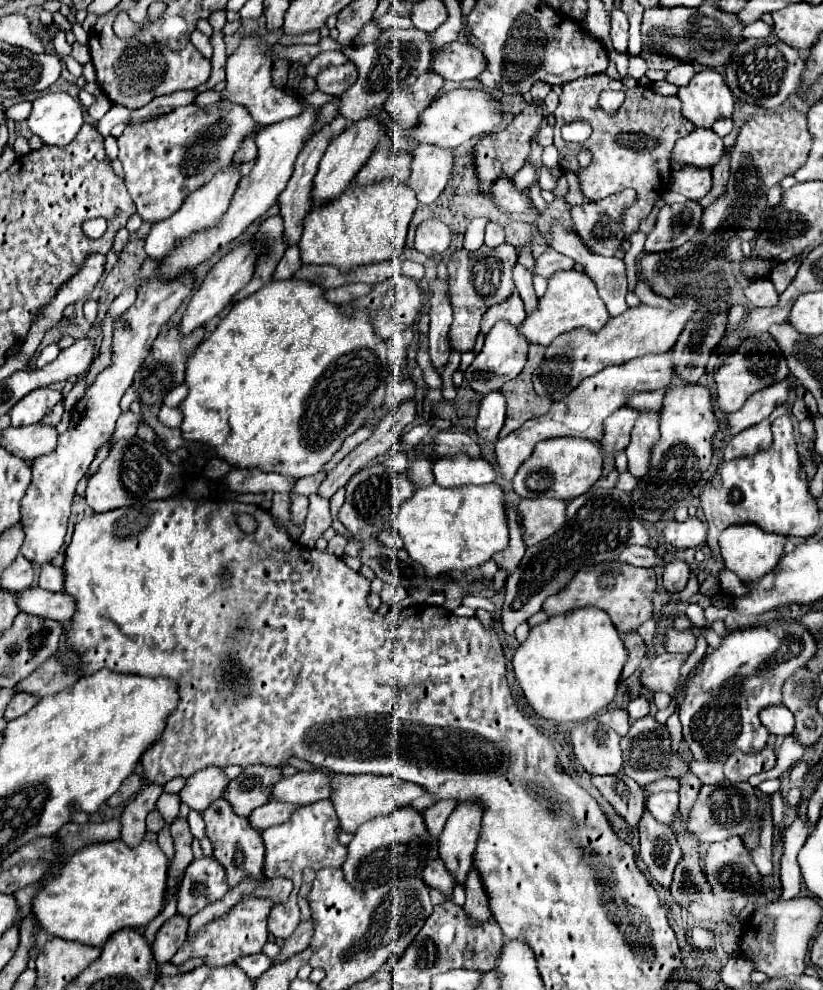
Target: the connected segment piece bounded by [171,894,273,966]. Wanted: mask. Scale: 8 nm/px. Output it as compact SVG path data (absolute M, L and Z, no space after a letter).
M245 896L243 900L239 900L239 904L235 904L231 908L231 912L227 912L225 916L219 916L215 920L211 920L211 924L205 924L203 928L199 928L195 938L187 938L183 942L183 946L179 948L179 952L171 958L173 964L181 964L189 958L201 956L205 958L207 966L227 966L233 964L239 956L247 956L247 954L255 954L261 952L261 946L267 942L269 930L267 930L267 916L273 908L273 902L261 896Z

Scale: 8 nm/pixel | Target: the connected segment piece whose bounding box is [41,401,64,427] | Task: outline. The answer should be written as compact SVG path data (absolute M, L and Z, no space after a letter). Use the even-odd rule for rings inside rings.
M60 401L54 406L52 412L41 421L41 423L54 427L60 422L63 413L63 403Z

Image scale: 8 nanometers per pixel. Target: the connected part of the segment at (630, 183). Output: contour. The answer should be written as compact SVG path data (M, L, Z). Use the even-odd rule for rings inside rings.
M601 72L599 76L583 76L583 80L573 80L571 84L563 84L563 94L559 96L559 106L555 108L555 146L559 150L559 166L561 170L565 172L575 172L577 178L579 178L579 190L583 192L583 196L587 200L603 200L607 196L611 196L613 192L617 190L623 190L623 188L633 188L637 192L637 198L635 202L627 208L627 212L623 212L623 234L625 236L631 236L633 232L637 232L639 228L639 222L643 218L649 216L649 212L653 210L653 192L655 194L663 194L669 186L669 178L671 178L671 150L677 142L677 138L683 138L687 136L689 132L693 130L693 124L683 118L681 114L681 104L679 104L679 98L677 96L661 96L657 92L653 92L651 88L643 88L643 86L635 86L631 90L623 88L623 84L619 80L613 80L609 78L605 72ZM607 88L613 88L613 90L625 90L625 102L623 106L619 108L617 114L605 114L599 106L597 106L597 98L601 94L601 90L607 90ZM571 120L587 120L591 126L593 126L593 134L591 138L581 144L579 148L589 148L593 152L593 162L589 168L579 168L577 166L577 144L569 144L561 138L561 126L565 122L571 122Z

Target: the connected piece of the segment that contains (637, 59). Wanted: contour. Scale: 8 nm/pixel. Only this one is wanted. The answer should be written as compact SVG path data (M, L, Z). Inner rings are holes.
M631 56L631 58L629 58L629 68L627 68L627 72L639 82L639 80L645 76L645 72L647 72L647 62L645 62L641 56Z

